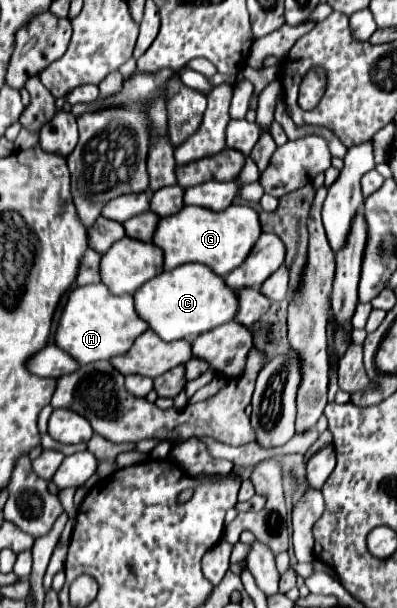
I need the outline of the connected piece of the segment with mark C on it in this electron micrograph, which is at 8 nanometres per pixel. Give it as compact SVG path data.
M184 263L172 271L160 273L134 293L134 303L136 313L140 313L150 329L154 329L164 341L194 339L208 329L236 319L240 309L238 291L230 289L220 275L200 263Z

